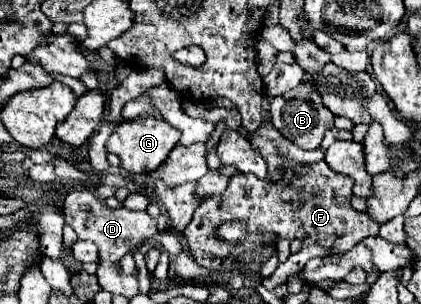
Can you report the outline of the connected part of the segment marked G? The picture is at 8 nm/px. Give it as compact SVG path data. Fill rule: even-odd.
M138 117L132 121L124 121L116 127L116 131L112 133L112 137L106 143L106 149L110 153L116 153L122 161L122 167L132 173L132 175L148 175L152 171L156 171L170 155L170 151L174 149L174 145L180 141L180 133L176 129L172 129L172 125L168 125L164 119L156 119L156 117Z

